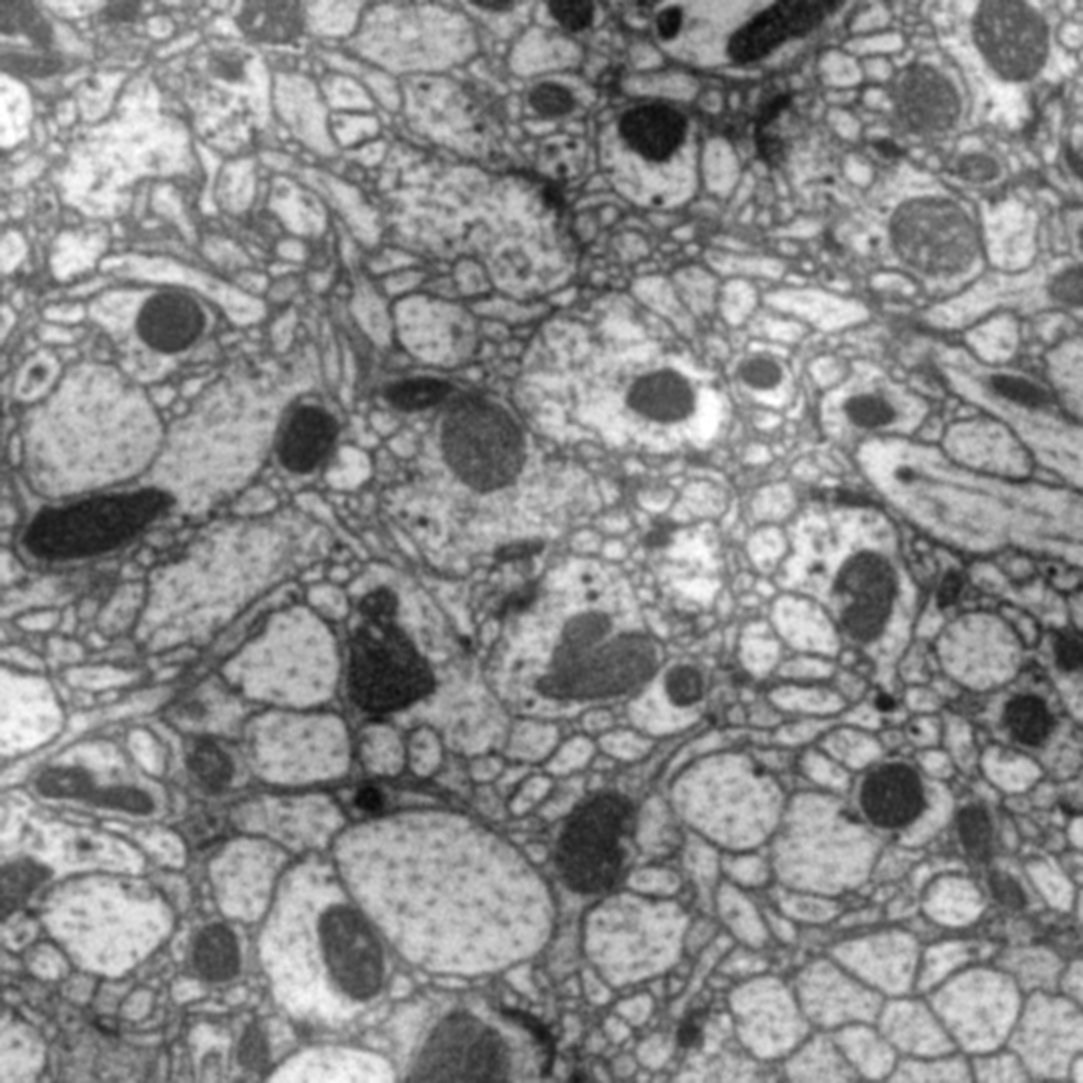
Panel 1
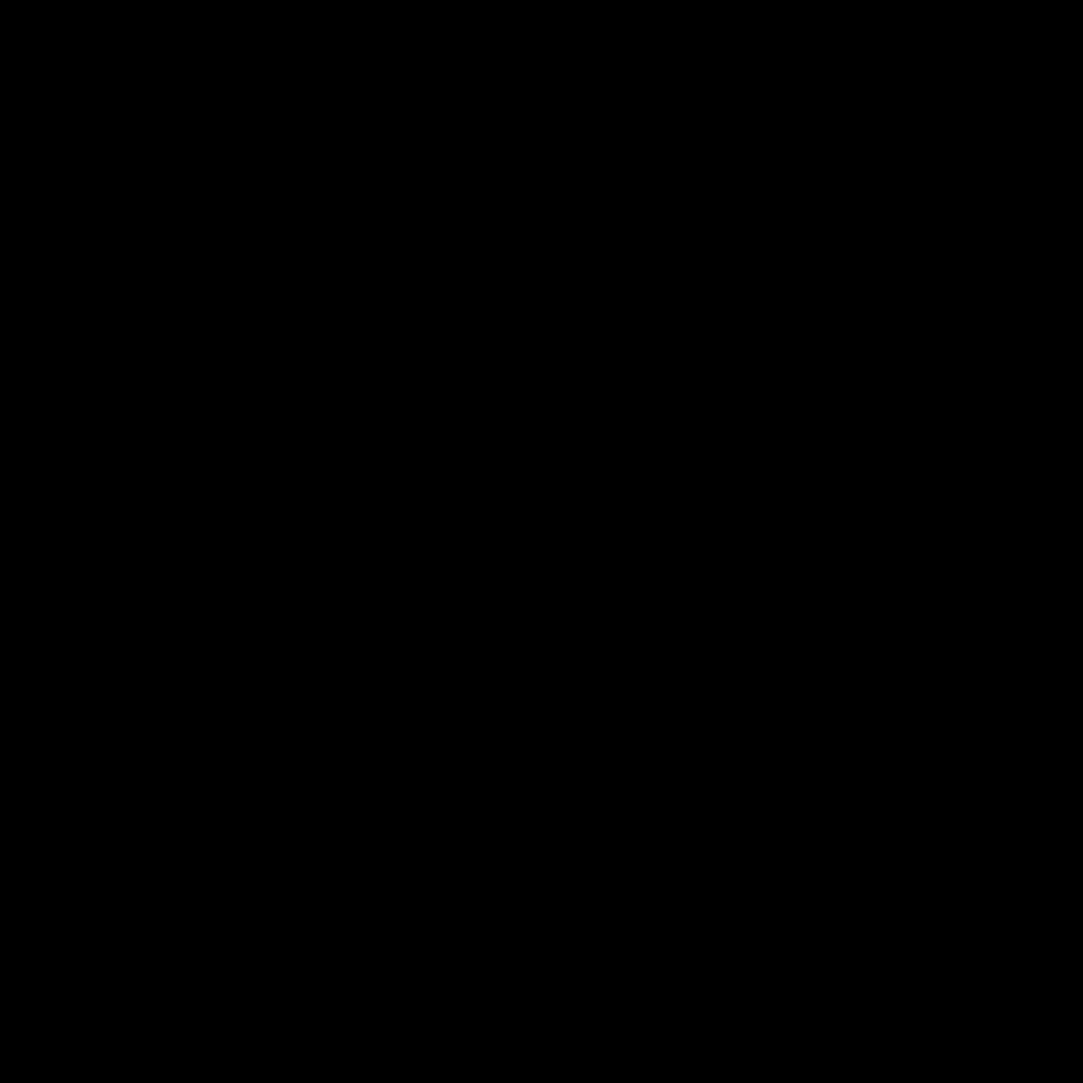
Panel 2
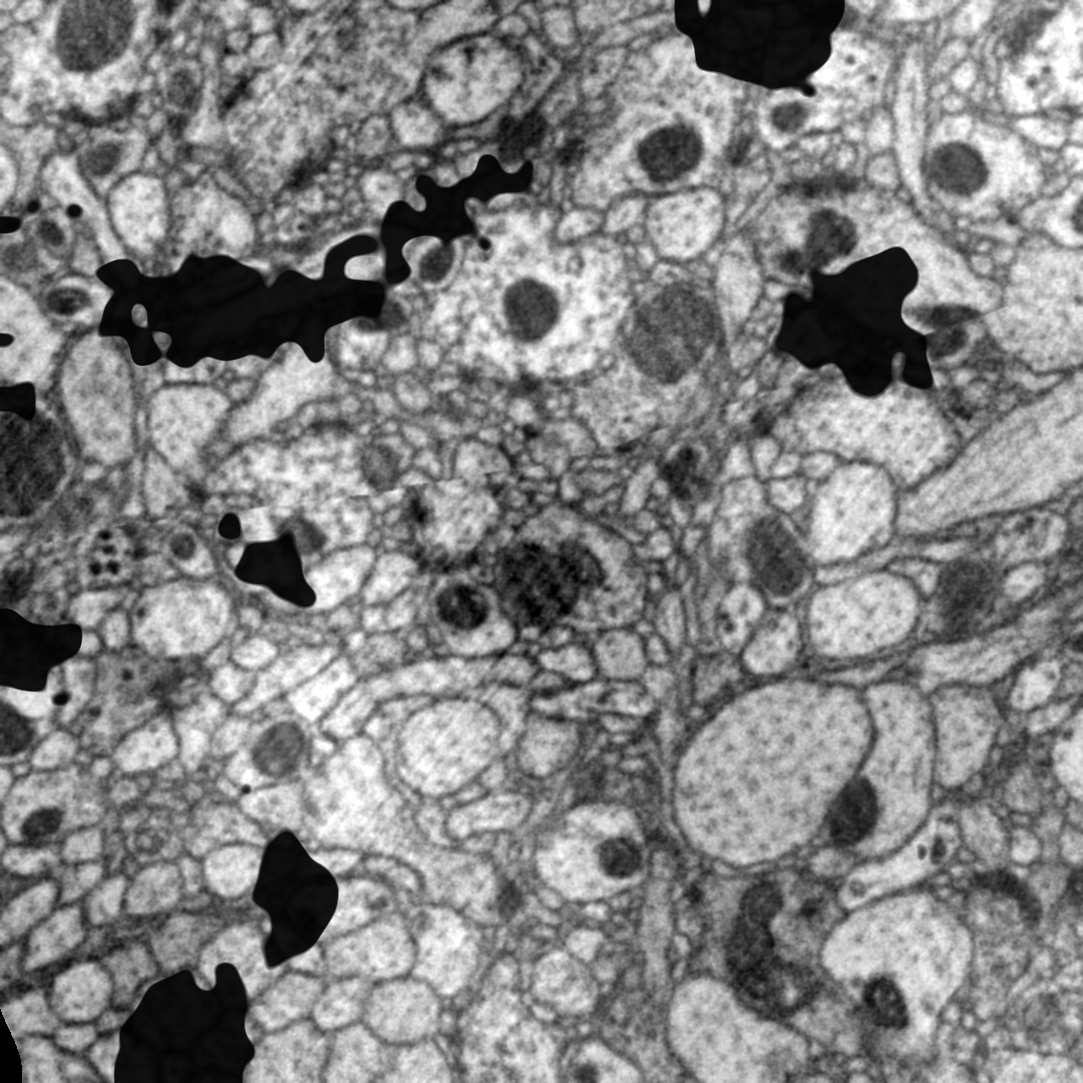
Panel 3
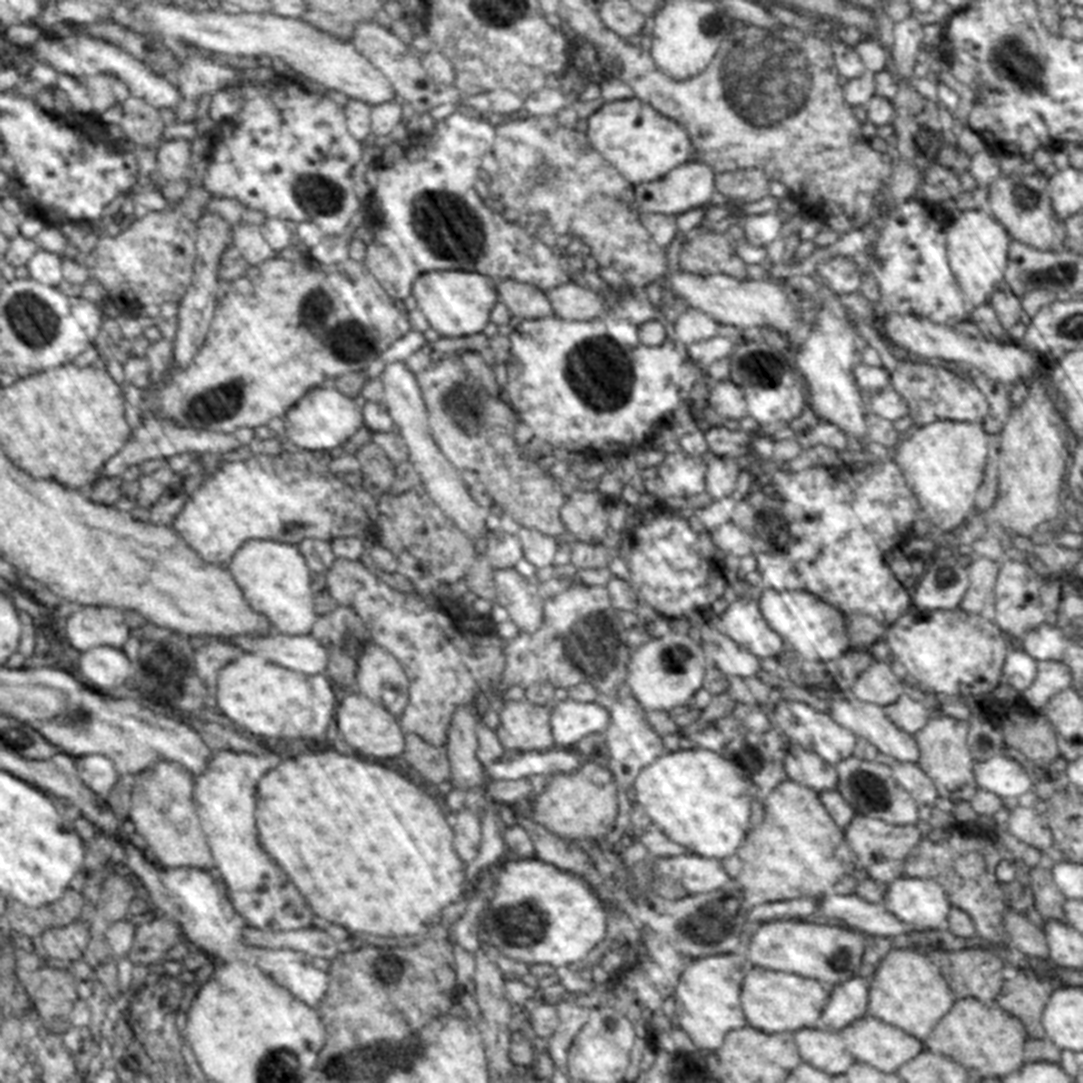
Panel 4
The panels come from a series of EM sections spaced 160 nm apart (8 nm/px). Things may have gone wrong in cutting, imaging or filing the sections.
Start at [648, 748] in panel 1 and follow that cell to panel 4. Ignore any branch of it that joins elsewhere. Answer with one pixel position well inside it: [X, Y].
[808, 769]

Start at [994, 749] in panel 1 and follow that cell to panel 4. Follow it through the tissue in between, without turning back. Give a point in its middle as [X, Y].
[1003, 776]

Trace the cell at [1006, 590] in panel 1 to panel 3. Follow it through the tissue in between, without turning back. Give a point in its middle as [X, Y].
[86, 609]

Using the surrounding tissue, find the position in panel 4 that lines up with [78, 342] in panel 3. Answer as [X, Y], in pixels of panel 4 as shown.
[1058, 370]

